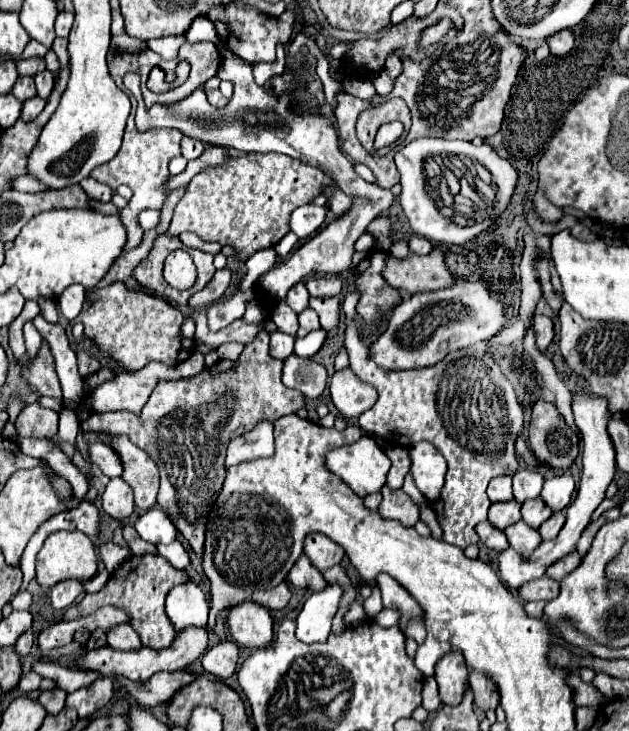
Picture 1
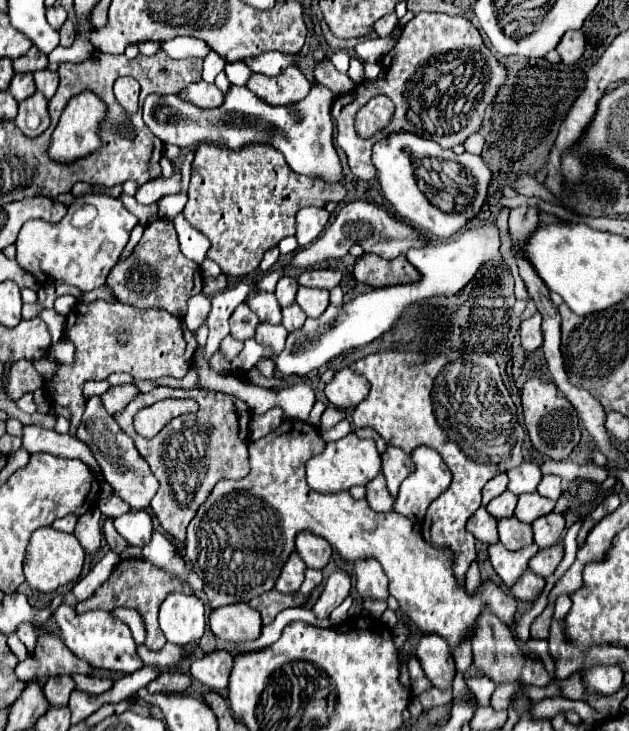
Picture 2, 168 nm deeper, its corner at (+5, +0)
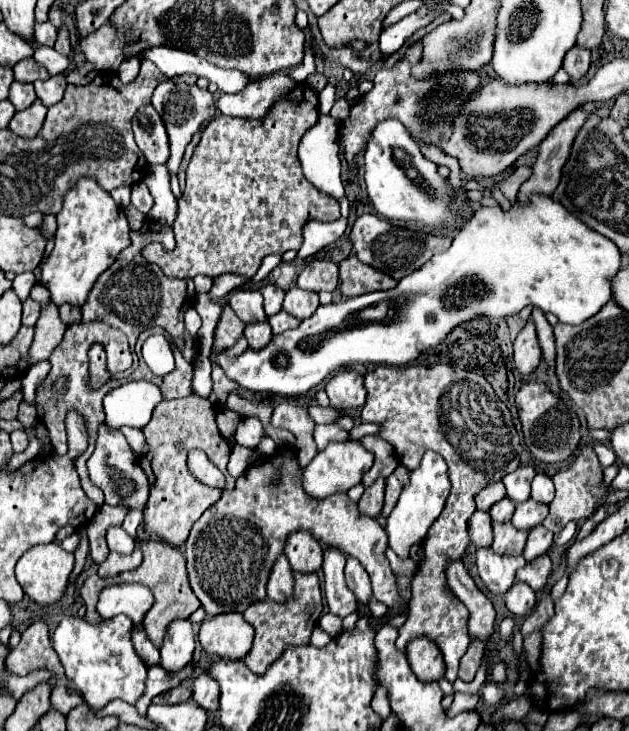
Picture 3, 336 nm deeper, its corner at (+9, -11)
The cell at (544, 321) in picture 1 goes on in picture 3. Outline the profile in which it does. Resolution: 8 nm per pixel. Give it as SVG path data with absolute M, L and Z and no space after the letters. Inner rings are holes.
M527 320L525 328L515 338L513 350L515 350L515 356L513 356L515 358L515 366L519 368L519 372L531 374L539 366L539 362L541 362L541 348L539 348L535 326L533 326L531 320Z

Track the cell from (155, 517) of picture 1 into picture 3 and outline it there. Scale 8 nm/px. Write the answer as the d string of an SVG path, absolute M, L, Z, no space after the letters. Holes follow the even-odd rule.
M111 526L107 530L107 546L119 554L131 554L135 550L135 540L121 526Z

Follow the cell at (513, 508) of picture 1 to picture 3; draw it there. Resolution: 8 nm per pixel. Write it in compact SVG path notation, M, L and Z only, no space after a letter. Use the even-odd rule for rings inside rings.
M503 498L501 502L493 504L493 508L489 510L489 516L491 516L493 522L509 522L511 516L513 516L513 512L515 512L515 504L513 504L513 500Z

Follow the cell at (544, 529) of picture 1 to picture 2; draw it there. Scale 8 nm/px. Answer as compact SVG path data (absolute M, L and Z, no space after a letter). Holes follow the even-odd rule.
M559 513L543 515L541 519L533 521L535 545L539 545L539 549L555 545L559 541L563 529L565 529L565 517L563 515L559 515Z

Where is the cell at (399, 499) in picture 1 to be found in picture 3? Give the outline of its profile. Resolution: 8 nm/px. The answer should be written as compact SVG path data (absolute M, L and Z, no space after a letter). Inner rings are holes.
M375 480L371 488L365 488L361 500L359 500L359 512L371 518L377 518L383 508L383 488L385 480Z

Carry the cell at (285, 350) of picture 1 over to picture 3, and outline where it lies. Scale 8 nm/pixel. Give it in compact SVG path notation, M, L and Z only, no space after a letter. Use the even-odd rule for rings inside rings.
M249 324L249 326L245 326L245 338L249 340L249 348L261 350L271 342L273 332L271 332L269 324Z

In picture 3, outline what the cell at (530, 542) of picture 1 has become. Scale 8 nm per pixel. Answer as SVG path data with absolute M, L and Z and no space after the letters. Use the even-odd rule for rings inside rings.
M511 522L507 524L493 524L493 552L495 554L507 554L507 556L519 556L525 548L527 534L523 530L513 528Z

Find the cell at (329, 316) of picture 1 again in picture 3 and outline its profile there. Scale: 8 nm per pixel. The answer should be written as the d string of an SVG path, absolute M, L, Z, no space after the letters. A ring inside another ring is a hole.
M297 286L287 290L283 310L289 312L291 316L295 316L297 320L305 320L305 318L313 316L313 312L317 308L319 308L319 296L315 292L305 292Z

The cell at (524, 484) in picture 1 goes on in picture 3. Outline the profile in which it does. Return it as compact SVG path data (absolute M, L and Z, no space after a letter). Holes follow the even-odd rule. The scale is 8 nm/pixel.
M519 466L515 472L507 474L503 478L503 484L507 488L507 498L513 502L525 502L531 496L531 480L535 476L533 466Z

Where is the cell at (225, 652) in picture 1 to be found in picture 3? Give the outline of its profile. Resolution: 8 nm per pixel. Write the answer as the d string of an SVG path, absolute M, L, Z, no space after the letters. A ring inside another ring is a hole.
M201 672L199 676L195 676L195 680L193 680L193 700L209 712L219 710L219 684L217 684L217 680L213 680L211 674Z

